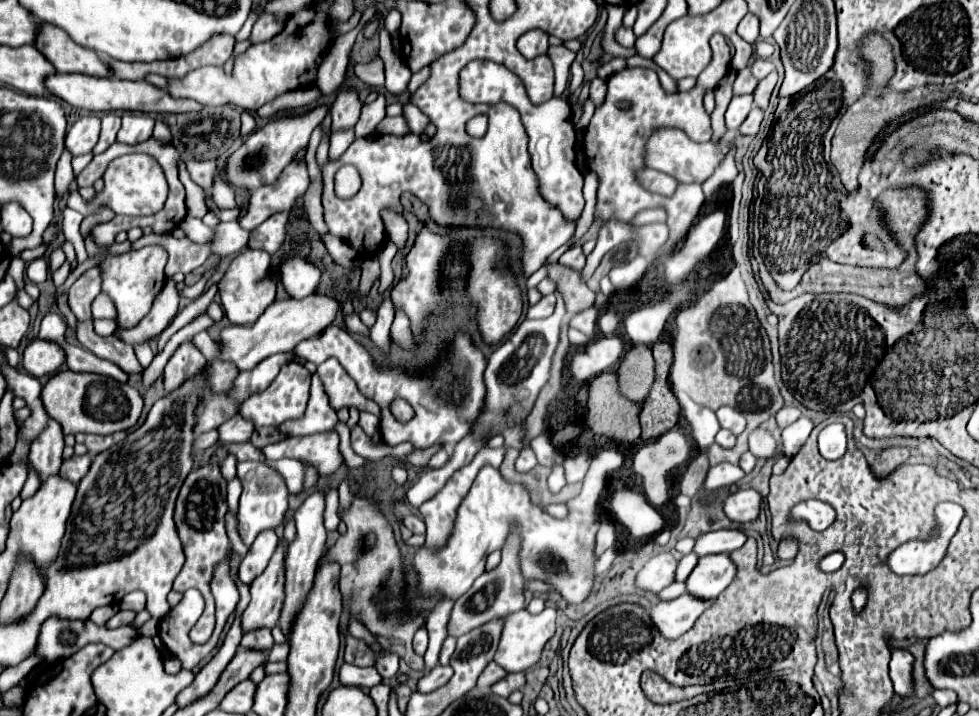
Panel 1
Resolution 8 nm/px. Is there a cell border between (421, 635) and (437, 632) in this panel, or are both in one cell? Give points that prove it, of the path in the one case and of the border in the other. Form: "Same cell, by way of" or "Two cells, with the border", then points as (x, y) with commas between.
Two cells, with the border (423, 656), (426, 654), (429, 641), (428, 632), (425, 626)

